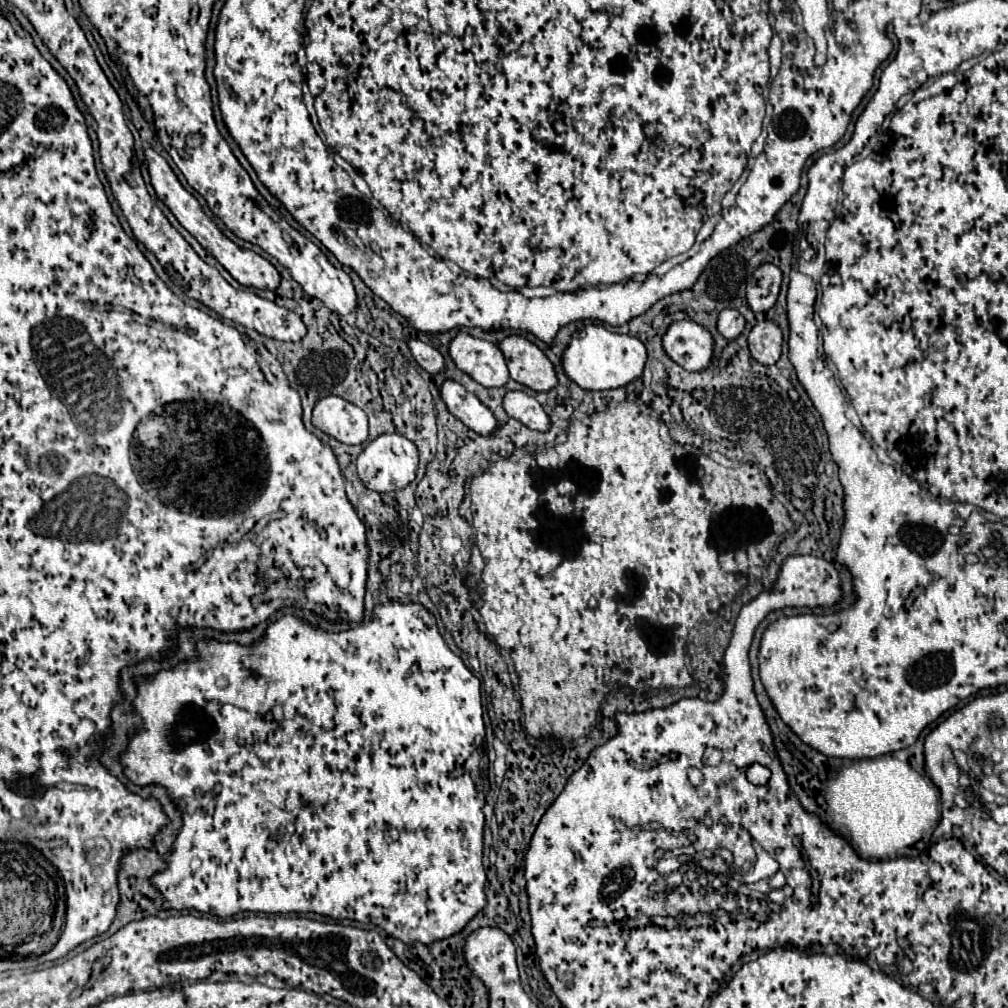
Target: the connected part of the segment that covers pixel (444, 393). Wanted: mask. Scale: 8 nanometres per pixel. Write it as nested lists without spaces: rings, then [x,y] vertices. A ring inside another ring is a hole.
[[[446,379],[440,387],[440,397],[444,399],[448,411],[468,429],[480,435],[490,435],[496,429],[496,417],[492,411],[482,405],[476,395],[468,393],[460,383]]]

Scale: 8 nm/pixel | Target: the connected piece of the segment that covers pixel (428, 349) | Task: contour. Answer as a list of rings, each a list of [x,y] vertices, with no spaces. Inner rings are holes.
[[[408,339],[408,347],[410,347],[410,353],[416,359],[416,363],[422,369],[426,369],[428,373],[444,371],[444,357],[440,355],[438,349],[434,349],[432,345],[426,345],[418,339]]]

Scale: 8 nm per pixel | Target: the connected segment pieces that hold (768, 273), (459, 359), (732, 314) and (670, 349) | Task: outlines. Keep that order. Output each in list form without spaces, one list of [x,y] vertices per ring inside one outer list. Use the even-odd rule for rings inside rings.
[[[772,263],[760,265],[754,271],[754,275],[746,287],[746,301],[748,301],[750,309],[756,313],[768,311],[778,299],[780,283],[782,283],[782,271],[776,265],[772,265]]]
[[[460,331],[450,341],[448,353],[460,371],[484,387],[502,387],[510,379],[504,355],[496,343]]]
[[[724,309],[718,315],[718,323],[716,323],[720,335],[724,335],[728,341],[736,339],[742,329],[744,329],[744,317],[736,311],[736,309]]]
[[[690,319],[670,323],[662,335],[662,345],[666,355],[688,371],[704,371],[712,361],[712,335]]]

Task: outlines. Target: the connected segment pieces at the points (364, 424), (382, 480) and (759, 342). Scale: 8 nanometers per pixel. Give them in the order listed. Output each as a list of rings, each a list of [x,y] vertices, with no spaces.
[[[330,395],[316,403],[312,425],[340,443],[360,445],[368,439],[368,417],[354,403]]]
[[[386,433],[386,435],[380,435],[378,439],[374,439],[372,443],[366,445],[366,449],[360,453],[360,457],[356,461],[356,467],[358,467],[358,475],[360,475],[362,483],[368,489],[378,491],[378,493],[398,491],[398,489],[404,489],[408,483],[412,483],[416,477],[418,449],[404,435]]]
[[[768,319],[758,321],[748,335],[750,355],[762,365],[774,365],[780,359],[780,345],[782,345],[782,331]]]

